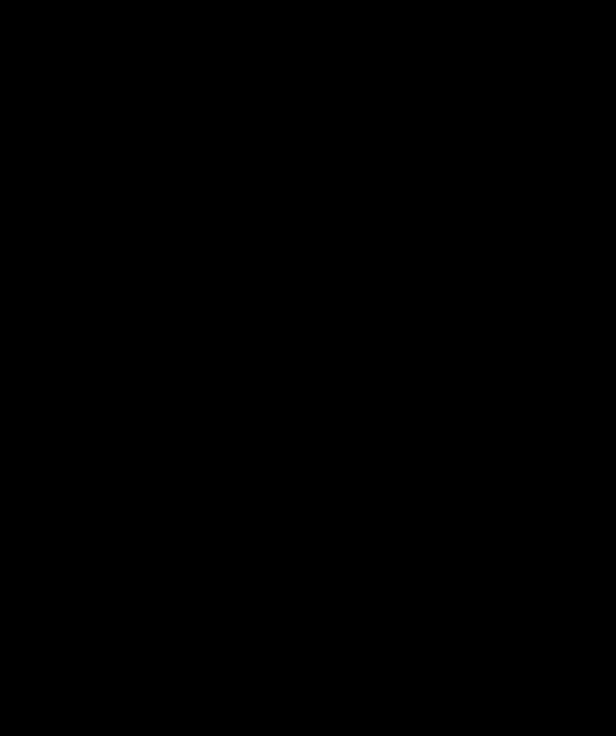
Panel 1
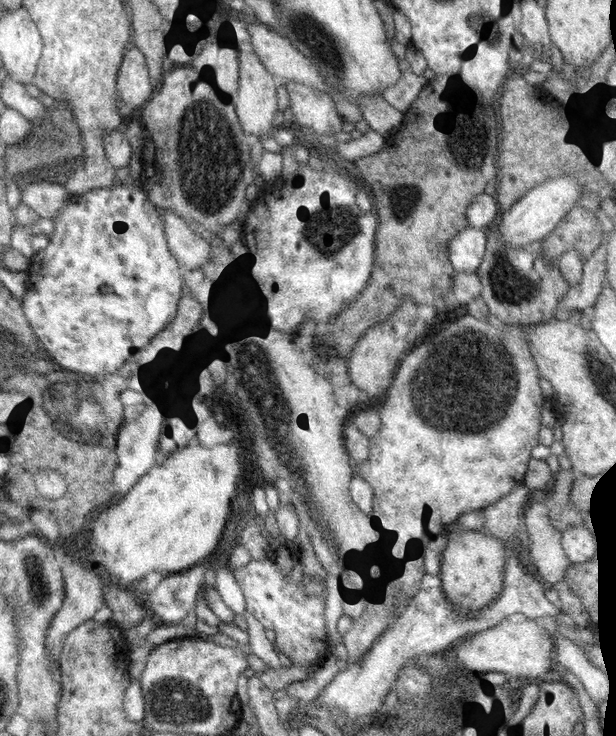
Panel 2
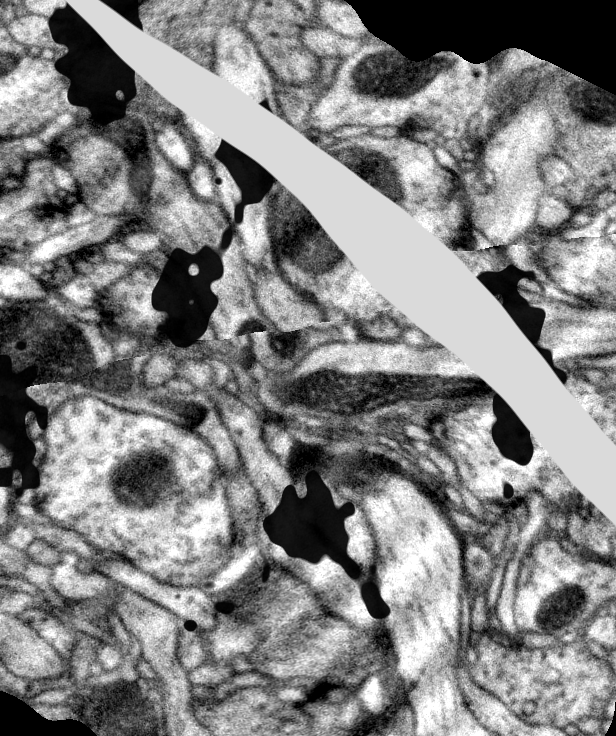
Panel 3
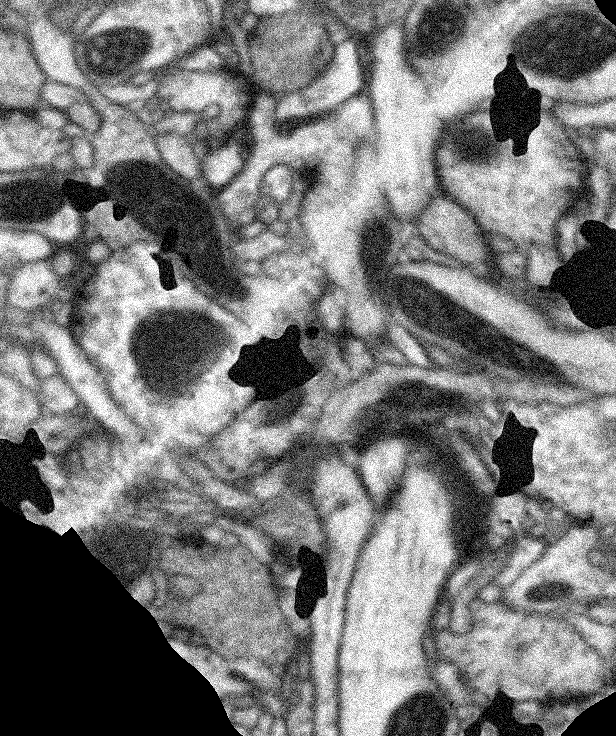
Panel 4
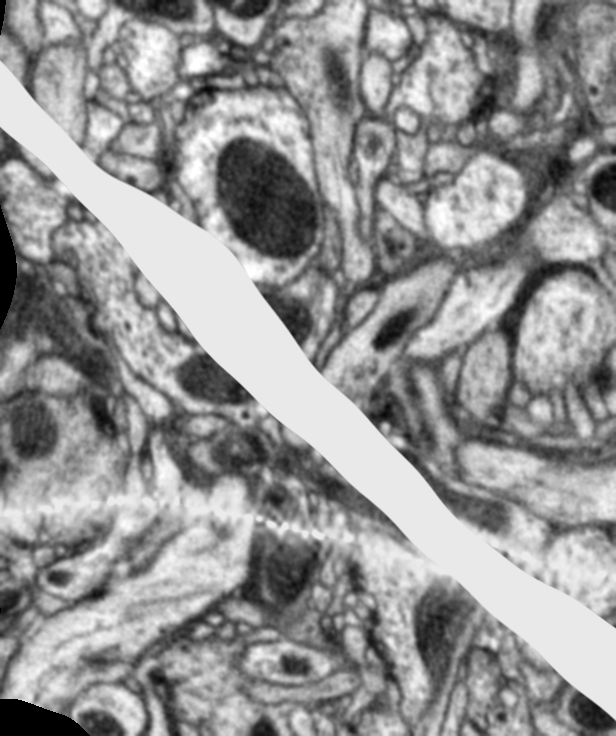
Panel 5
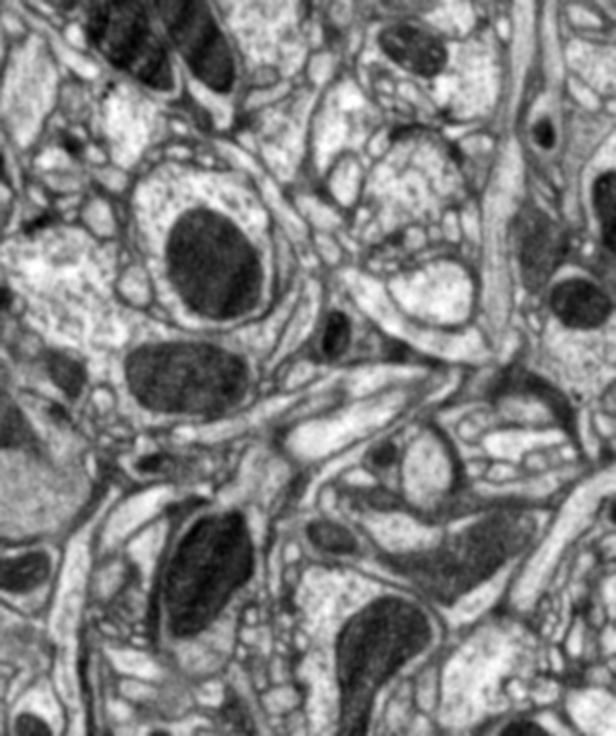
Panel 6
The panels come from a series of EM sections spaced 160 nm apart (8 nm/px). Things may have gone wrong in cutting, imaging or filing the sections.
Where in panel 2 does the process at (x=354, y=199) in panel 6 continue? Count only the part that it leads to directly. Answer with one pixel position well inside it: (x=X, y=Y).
(x=257, y=103)

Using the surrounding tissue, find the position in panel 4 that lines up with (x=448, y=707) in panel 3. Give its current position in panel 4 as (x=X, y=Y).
(x=377, y=651)

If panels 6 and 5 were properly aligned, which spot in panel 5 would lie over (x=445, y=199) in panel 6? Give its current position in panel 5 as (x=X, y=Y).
(x=477, y=109)

